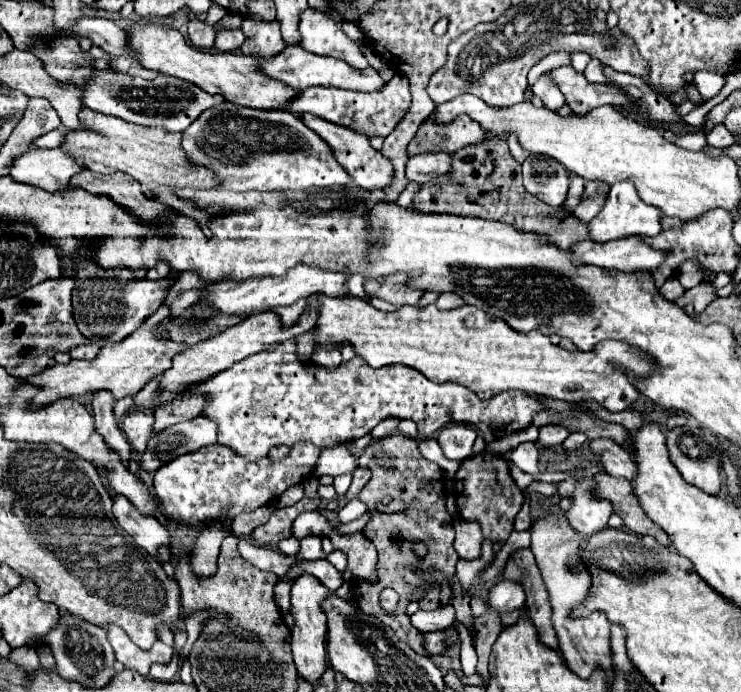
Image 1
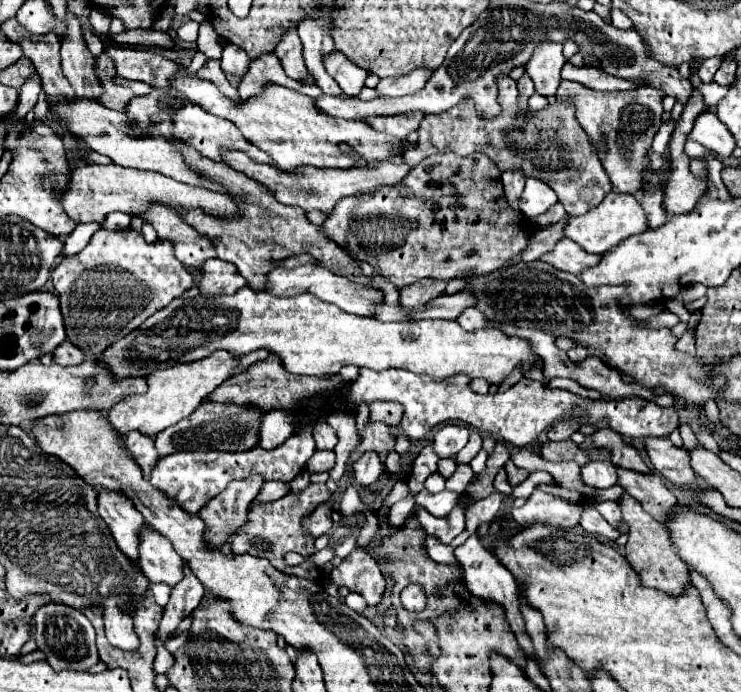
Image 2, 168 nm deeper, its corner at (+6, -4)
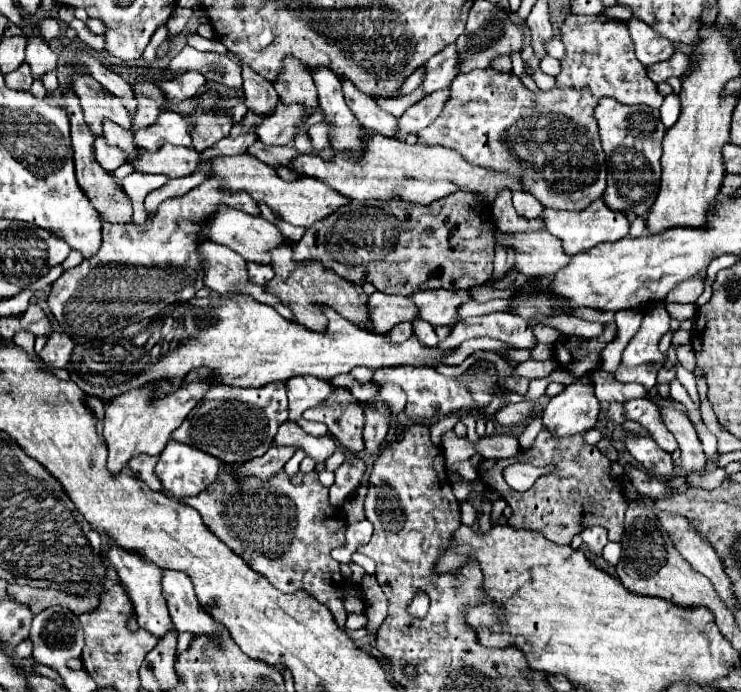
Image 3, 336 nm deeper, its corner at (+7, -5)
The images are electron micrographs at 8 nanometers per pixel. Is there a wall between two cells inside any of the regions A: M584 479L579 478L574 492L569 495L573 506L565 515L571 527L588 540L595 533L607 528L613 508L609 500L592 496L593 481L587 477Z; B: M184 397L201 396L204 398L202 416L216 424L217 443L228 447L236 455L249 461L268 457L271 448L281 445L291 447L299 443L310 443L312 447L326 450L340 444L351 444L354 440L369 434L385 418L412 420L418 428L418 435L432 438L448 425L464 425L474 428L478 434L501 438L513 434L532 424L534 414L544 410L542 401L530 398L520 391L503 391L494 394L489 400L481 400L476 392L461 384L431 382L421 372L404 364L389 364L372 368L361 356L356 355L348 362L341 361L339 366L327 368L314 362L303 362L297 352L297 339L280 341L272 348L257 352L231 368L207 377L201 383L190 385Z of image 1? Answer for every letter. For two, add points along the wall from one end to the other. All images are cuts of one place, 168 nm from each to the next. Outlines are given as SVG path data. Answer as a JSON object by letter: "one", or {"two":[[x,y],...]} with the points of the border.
{"A":"one","B":"one"}

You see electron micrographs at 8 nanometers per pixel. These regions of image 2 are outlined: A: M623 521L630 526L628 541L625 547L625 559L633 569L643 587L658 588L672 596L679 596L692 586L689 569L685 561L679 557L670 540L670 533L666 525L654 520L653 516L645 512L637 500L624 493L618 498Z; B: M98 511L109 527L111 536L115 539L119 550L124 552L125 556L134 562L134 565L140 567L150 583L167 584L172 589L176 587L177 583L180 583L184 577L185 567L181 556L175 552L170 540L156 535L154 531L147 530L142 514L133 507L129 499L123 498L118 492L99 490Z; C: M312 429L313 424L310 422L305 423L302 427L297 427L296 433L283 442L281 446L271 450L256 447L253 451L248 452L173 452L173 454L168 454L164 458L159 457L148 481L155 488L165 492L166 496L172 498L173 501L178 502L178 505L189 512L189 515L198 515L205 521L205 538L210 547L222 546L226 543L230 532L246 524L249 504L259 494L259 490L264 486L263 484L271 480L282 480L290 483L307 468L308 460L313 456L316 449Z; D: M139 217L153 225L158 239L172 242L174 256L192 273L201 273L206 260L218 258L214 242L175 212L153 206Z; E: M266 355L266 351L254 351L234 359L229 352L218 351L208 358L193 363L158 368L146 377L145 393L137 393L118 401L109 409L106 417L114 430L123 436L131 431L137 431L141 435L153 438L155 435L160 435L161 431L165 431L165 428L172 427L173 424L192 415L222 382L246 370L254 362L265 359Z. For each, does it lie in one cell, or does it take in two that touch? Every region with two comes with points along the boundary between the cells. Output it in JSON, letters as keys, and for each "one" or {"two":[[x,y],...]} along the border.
{"A":"one","B":{"two":[[143,524],[139,535],[138,564]]},"C":{"two":[[266,481],[259,474],[248,475],[242,479],[233,479],[198,514]]},"D":"one","E":"one"}

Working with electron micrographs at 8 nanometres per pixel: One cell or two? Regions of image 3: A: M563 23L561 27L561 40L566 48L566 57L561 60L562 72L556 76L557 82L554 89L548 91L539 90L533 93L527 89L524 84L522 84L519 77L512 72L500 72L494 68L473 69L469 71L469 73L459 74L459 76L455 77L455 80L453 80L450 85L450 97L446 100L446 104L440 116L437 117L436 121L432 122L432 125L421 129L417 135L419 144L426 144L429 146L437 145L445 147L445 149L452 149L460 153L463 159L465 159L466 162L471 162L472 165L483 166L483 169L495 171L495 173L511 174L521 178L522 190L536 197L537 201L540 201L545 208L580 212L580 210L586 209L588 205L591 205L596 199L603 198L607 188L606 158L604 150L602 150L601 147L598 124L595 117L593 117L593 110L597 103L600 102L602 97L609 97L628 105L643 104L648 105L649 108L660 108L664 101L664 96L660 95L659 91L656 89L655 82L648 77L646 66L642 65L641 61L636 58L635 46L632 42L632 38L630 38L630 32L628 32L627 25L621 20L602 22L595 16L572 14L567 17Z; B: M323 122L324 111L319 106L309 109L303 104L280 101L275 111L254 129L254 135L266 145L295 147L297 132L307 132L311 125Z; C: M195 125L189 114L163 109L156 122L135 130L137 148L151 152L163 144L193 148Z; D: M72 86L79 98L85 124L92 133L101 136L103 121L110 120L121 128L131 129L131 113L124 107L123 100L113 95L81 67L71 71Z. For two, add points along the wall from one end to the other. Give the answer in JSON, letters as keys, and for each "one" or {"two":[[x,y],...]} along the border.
{"A":"one","B":"one","C":"one","D":"one"}

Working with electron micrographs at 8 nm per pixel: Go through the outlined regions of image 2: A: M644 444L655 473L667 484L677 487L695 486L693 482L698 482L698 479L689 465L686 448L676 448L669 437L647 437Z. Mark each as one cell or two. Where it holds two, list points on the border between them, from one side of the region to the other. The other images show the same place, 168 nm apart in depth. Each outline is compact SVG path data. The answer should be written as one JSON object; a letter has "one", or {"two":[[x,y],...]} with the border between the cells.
{"A":"one"}

